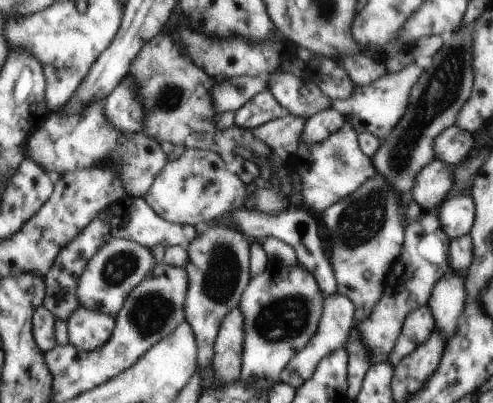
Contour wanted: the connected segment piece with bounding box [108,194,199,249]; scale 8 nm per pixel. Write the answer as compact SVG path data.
M125 195L120 200L116 200L108 208L108 212L112 214L110 222L112 223L112 236L121 239L128 239L140 244L140 246L145 246L146 248L152 248L152 246L162 245L165 249L168 247L183 246L188 248L190 242L198 236L198 229L194 226L171 223L161 215L157 213L146 202L144 197L136 197L131 195Z

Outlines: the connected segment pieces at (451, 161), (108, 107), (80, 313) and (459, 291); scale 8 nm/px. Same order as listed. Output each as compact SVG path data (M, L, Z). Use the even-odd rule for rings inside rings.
M450 126L443 130L434 140L434 159L442 160L444 164L452 165L462 164L466 156L470 154L474 142L472 134L458 128Z
M126 76L105 100L104 110L106 110L110 124L116 130L120 130L120 132L143 132L144 108L140 104L132 76Z
M78 307L67 320L69 344L90 352L101 349L112 340L116 318L102 311Z
M452 269L450 274L444 274L434 285L428 306L432 308L436 328L444 338L452 334L456 322L464 308L464 273Z

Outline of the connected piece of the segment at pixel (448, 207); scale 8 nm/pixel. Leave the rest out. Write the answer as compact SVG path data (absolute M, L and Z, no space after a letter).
M463 194L444 200L438 206L438 220L450 239L470 234L476 222L476 208L471 195Z

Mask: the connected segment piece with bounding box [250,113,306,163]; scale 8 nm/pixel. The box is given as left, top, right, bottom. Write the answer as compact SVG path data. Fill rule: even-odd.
M284 113L280 118L268 121L250 132L272 148L273 155L282 162L292 163L294 154L298 150L306 120L300 116Z

